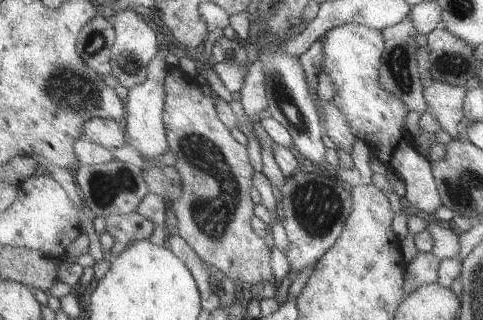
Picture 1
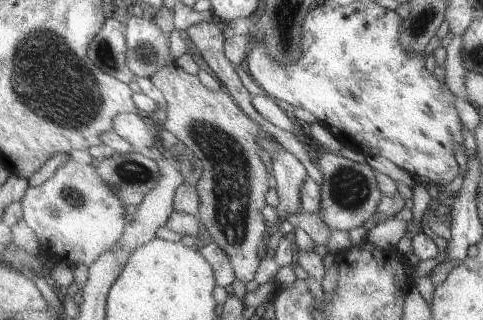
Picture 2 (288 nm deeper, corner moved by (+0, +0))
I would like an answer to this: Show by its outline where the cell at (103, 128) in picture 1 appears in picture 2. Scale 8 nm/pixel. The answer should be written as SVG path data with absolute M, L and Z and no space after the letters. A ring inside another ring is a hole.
M121 114L115 120L115 128L119 136L127 138L135 148L151 148L157 146L161 148L161 140L151 134L149 124L139 116L139 114Z

